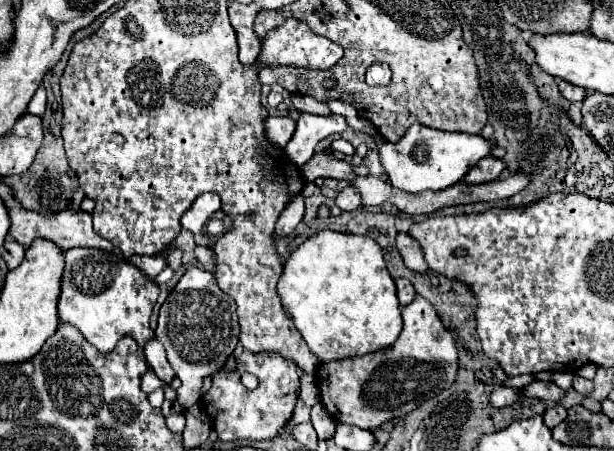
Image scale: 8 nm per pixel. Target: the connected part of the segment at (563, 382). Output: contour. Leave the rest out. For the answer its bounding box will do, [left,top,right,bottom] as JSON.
[552,372,575,391]

